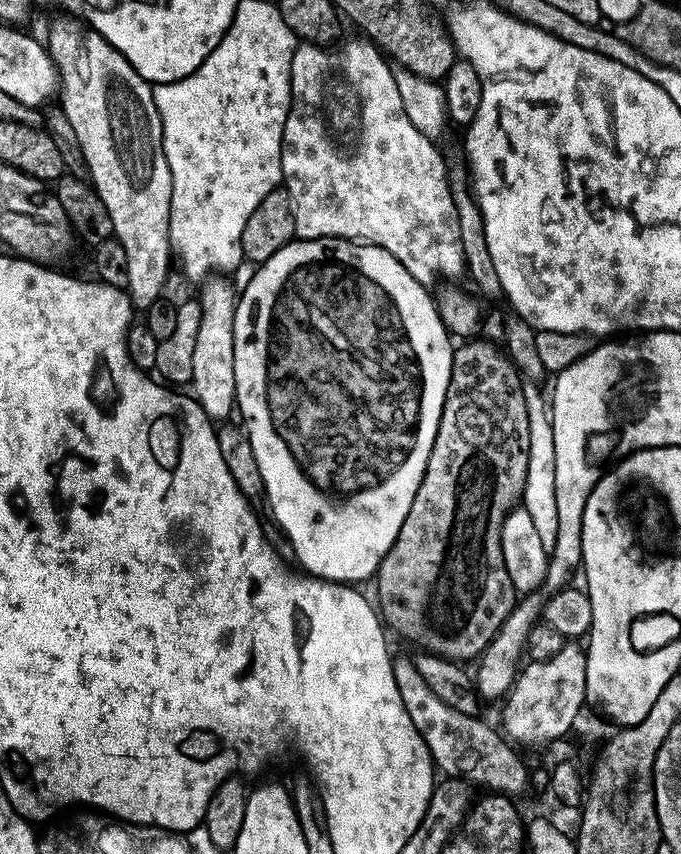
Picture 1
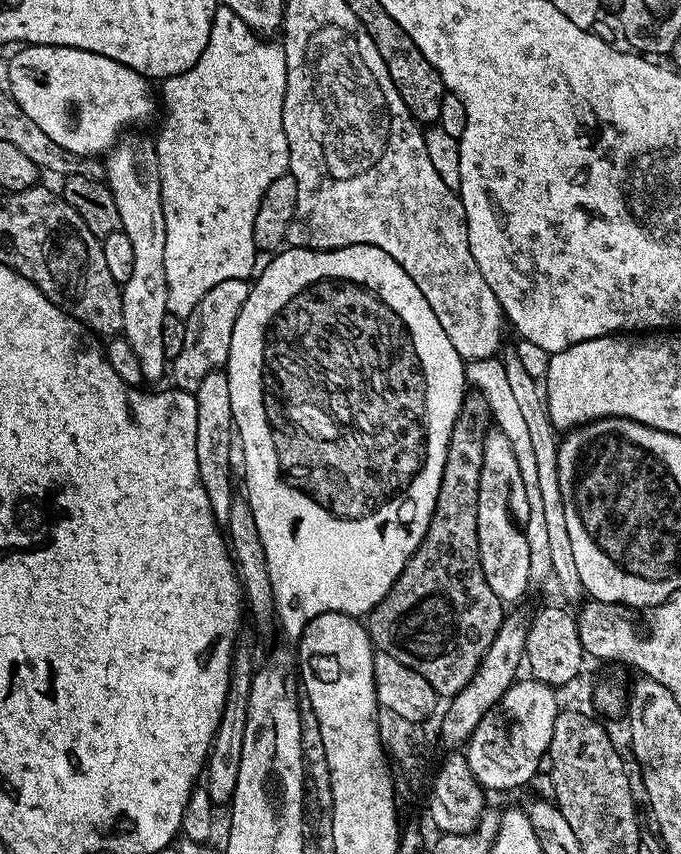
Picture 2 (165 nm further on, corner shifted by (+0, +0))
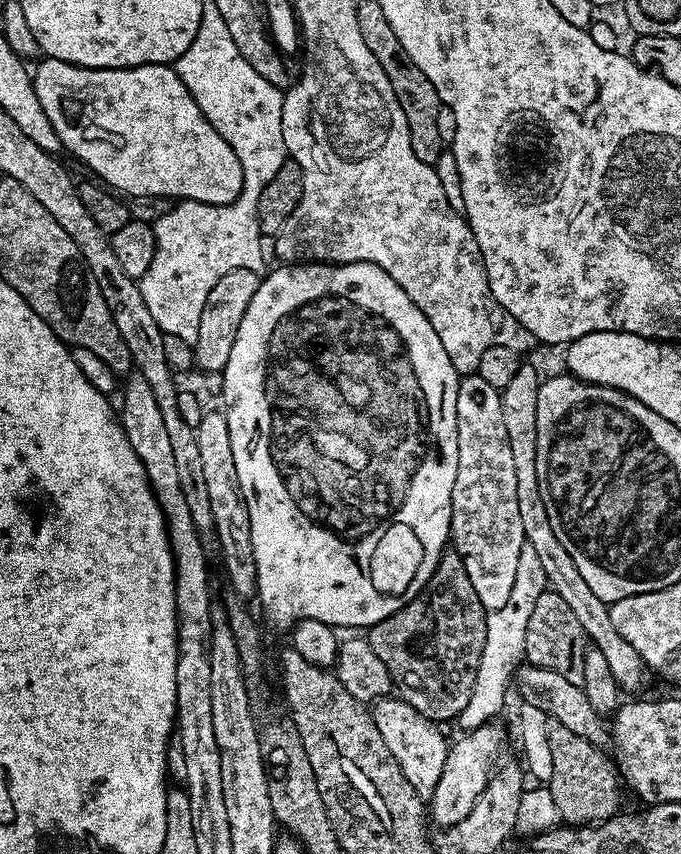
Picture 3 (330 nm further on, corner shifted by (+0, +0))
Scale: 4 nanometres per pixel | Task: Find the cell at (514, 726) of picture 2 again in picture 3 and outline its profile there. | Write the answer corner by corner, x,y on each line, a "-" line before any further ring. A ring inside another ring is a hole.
500,722
483,724
465,731
463,735
457,744
453,743
449,747
446,766
442,766
442,776
438,778
438,786
434,786
430,797
431,823
441,824
450,830
455,829
469,814
475,800
487,786
494,765
501,759
500,751
504,748
504,728

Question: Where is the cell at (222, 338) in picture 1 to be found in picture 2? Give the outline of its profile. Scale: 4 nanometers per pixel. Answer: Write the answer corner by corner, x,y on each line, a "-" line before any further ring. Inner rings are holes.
217,370
202,378
202,386
194,394
198,406
198,476
210,498
212,512
217,521
226,522
230,518
230,506
234,499
232,493
232,448
234,452
234,425
230,410
230,382
227,371

